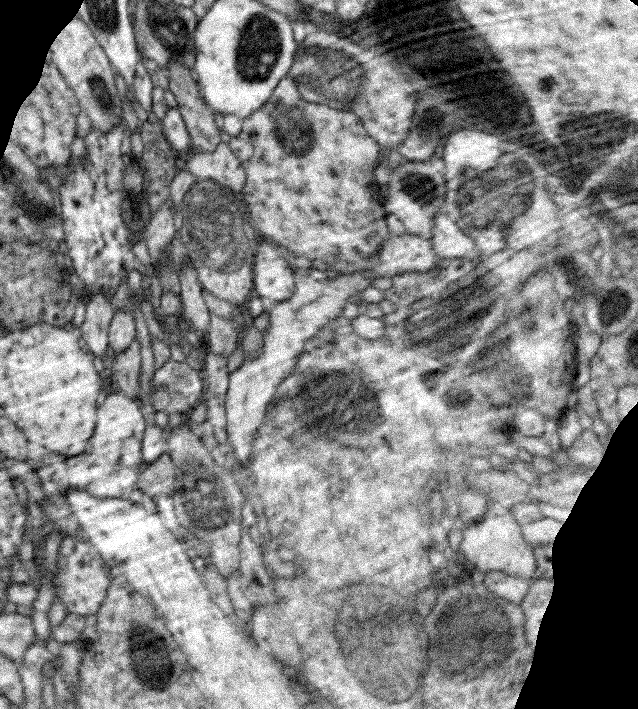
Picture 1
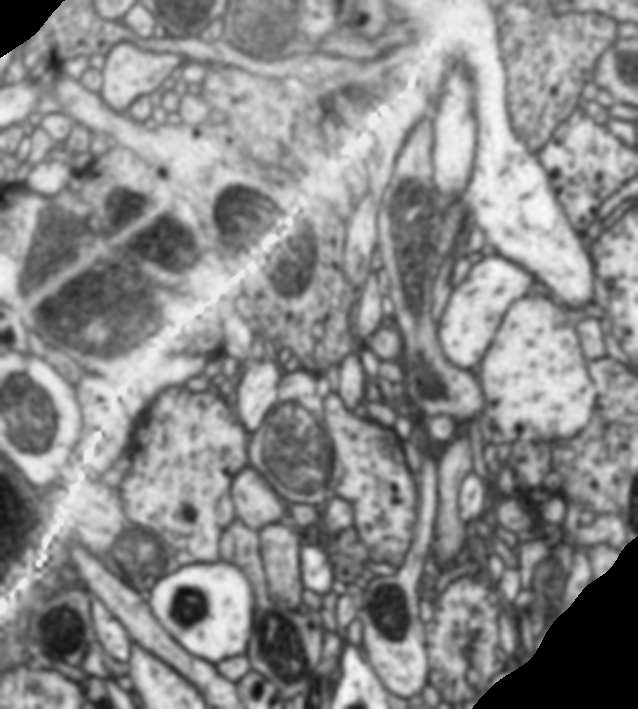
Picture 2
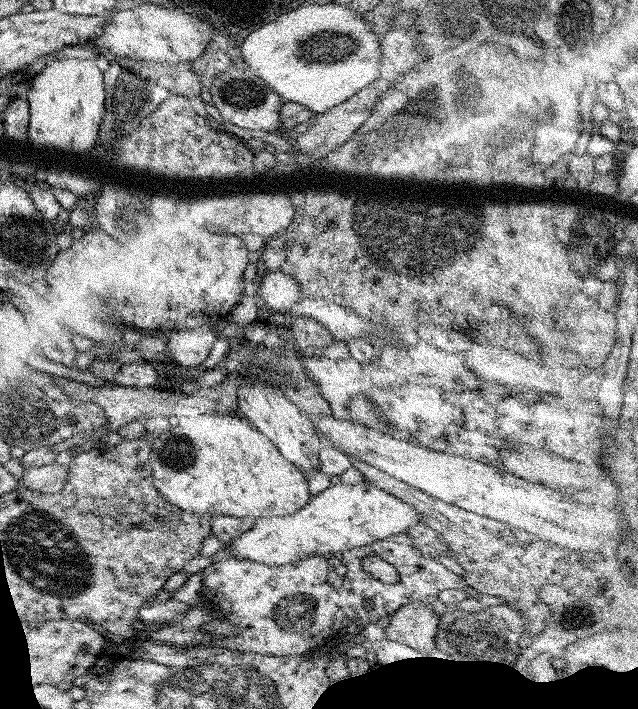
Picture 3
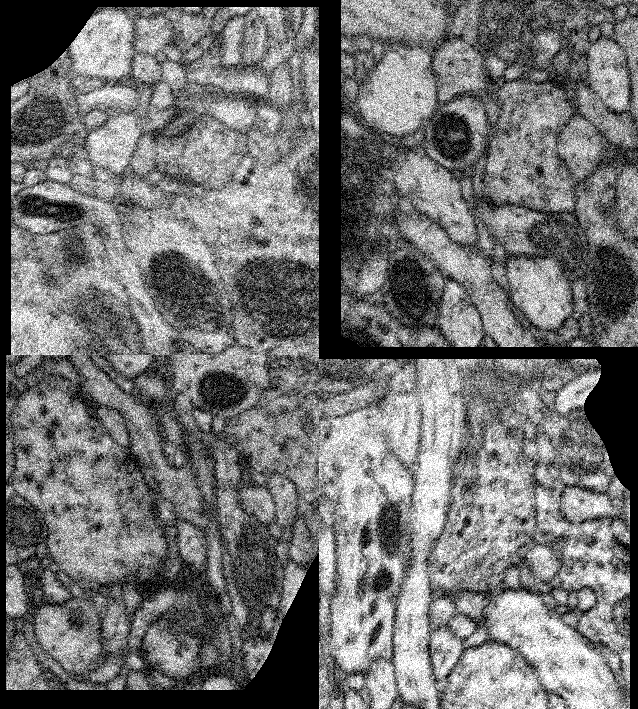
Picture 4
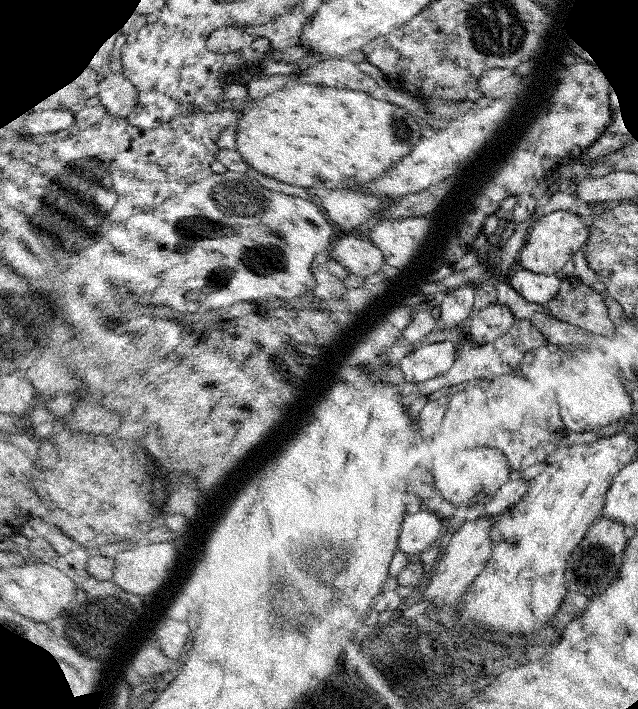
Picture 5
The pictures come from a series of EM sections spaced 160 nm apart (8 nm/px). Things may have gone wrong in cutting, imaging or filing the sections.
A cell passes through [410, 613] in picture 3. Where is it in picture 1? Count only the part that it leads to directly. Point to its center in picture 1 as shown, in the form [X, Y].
[11, 634]

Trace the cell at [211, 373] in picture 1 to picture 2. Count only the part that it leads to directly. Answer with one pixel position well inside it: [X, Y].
[370, 313]

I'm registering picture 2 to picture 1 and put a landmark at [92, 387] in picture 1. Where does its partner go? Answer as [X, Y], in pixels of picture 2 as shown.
[493, 371]

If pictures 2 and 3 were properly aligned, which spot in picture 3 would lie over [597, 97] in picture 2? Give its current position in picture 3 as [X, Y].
[457, 597]

